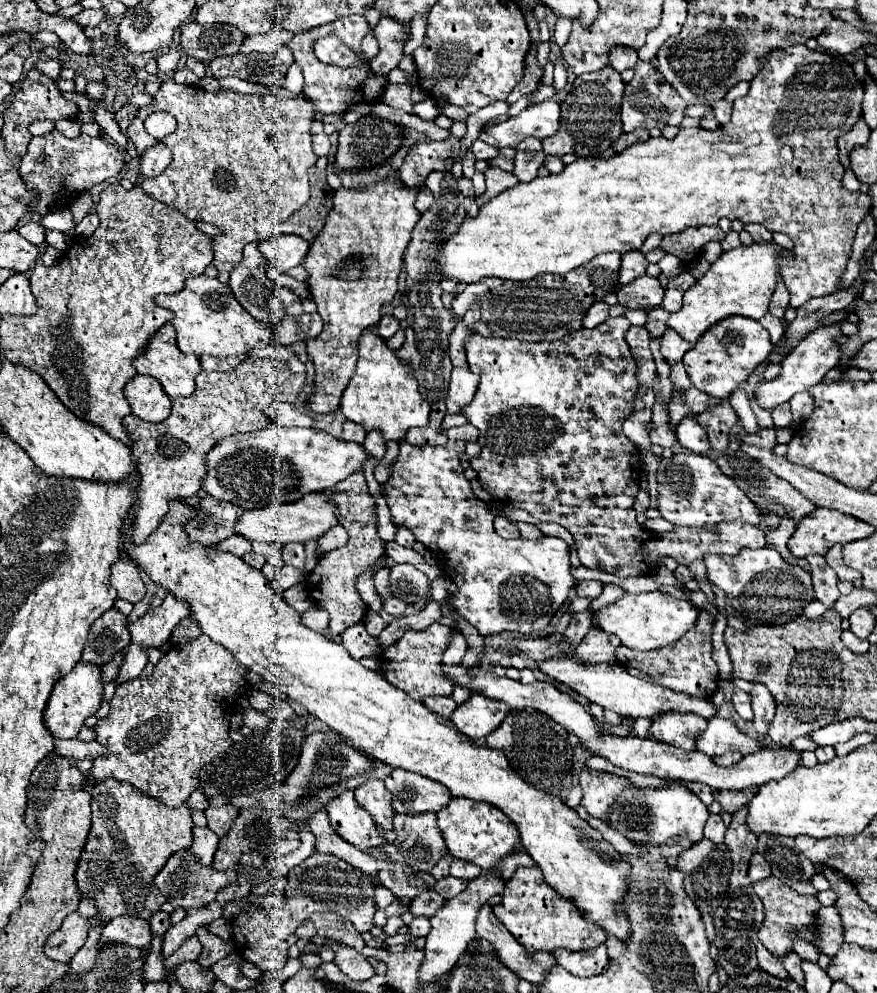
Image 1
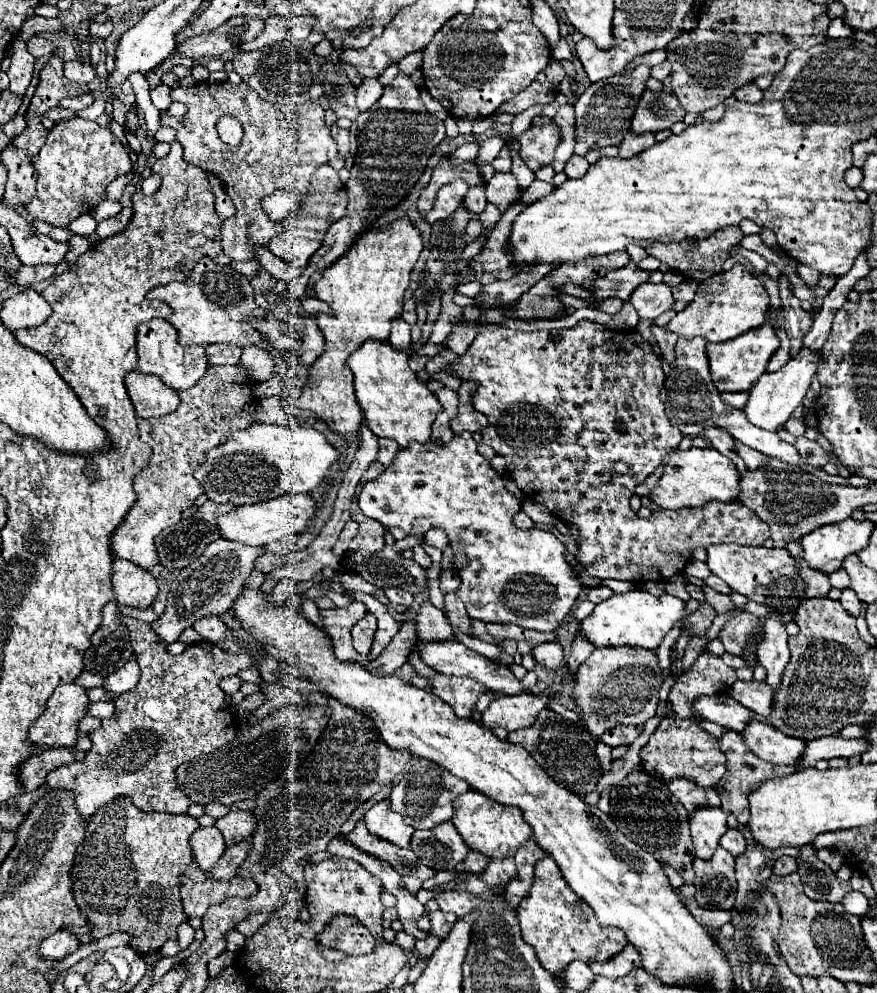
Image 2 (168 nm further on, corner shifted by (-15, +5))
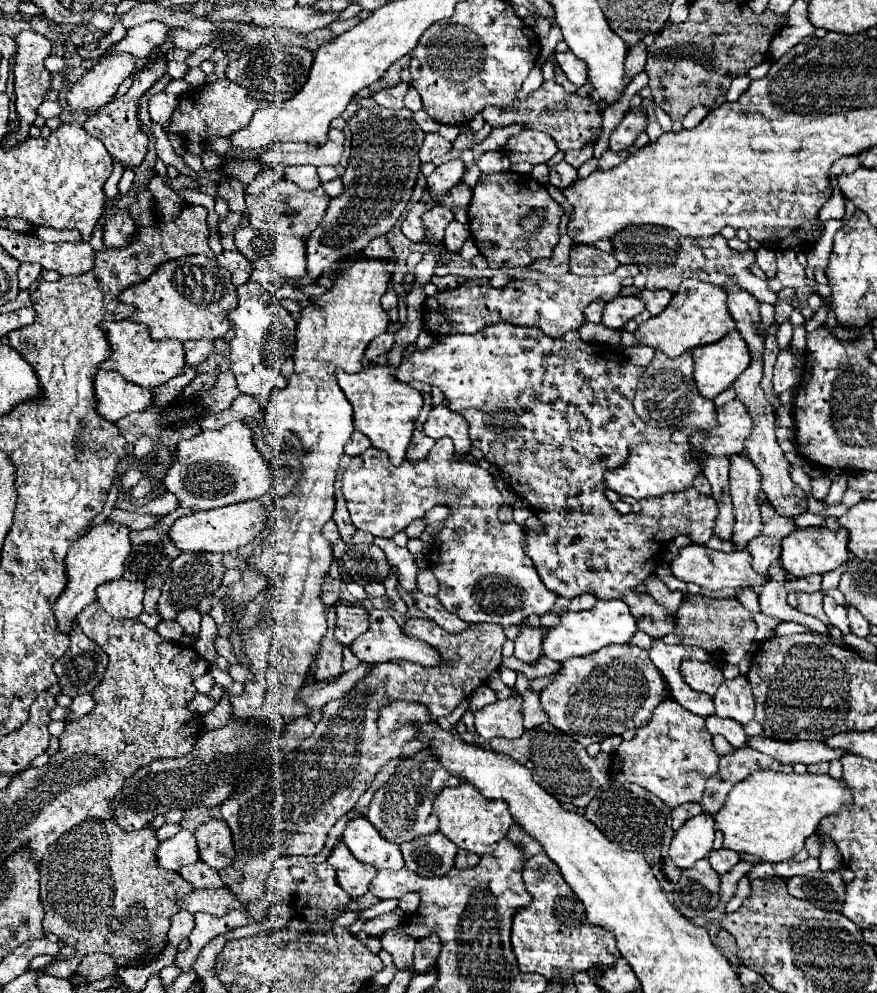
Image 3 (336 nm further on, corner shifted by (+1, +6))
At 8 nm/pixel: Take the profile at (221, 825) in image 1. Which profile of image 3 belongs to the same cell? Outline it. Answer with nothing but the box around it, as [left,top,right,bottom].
[196,819,236,871]

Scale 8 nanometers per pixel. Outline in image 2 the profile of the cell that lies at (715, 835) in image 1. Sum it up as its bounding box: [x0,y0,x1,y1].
[720,828,746,856]

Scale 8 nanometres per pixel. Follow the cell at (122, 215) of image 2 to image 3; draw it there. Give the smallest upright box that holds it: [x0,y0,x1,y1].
[104,211,136,249]

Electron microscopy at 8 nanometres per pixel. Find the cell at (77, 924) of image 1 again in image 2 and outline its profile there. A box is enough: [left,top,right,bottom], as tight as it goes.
[40,930,82,960]

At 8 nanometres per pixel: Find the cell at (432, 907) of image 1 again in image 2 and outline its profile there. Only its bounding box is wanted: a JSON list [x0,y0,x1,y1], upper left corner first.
[430,910,458,938]

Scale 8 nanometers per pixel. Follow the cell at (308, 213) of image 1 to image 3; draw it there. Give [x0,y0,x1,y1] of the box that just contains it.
[246,179,330,239]

